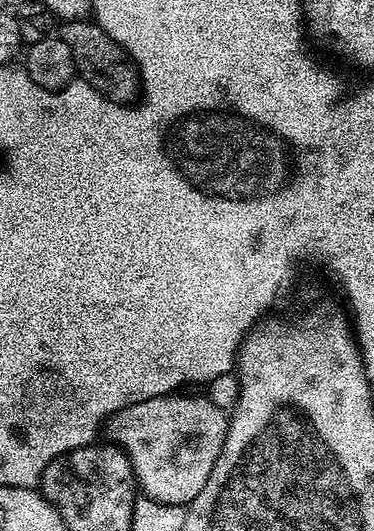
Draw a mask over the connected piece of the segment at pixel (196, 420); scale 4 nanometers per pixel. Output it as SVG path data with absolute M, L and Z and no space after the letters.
M172 393L158 395L121 409L113 417L114 442L131 459L135 481L142 494L159 503L190 505L205 489L227 436L228 412L217 409L213 401L199 395Z

